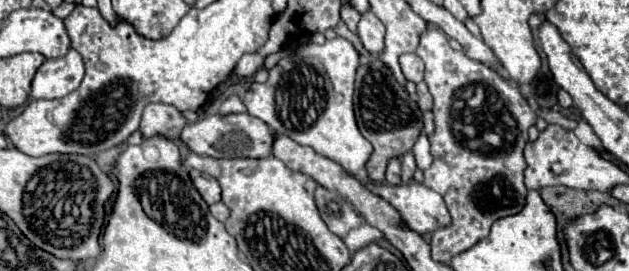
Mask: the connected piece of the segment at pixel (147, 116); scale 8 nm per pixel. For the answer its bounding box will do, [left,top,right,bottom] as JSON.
[141,104,187,138]

